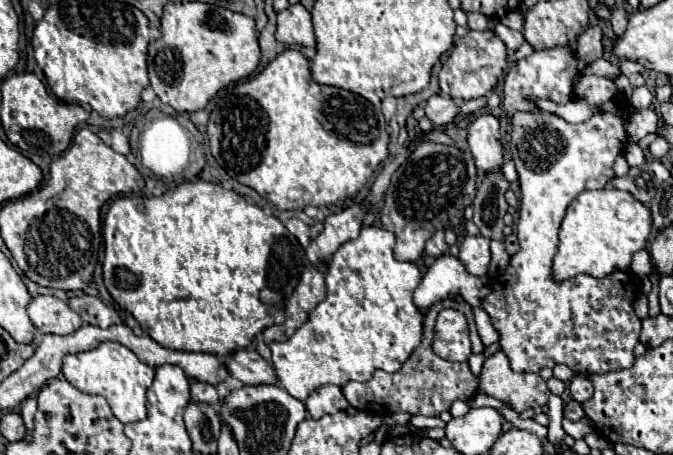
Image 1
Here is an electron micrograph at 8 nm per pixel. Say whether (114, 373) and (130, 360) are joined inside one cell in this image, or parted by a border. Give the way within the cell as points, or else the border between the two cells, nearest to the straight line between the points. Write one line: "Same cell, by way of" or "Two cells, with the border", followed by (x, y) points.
Same cell, by way of (118, 372)

